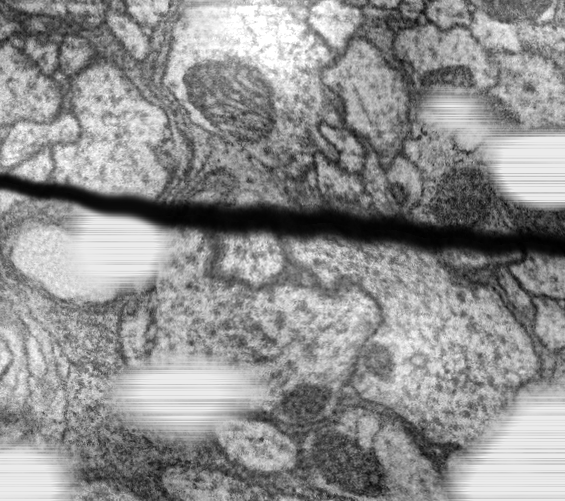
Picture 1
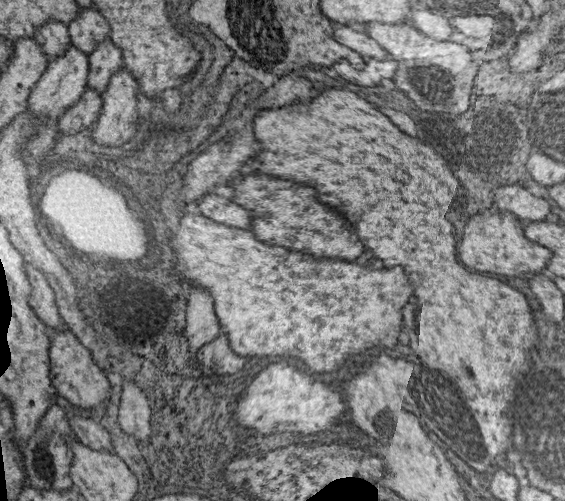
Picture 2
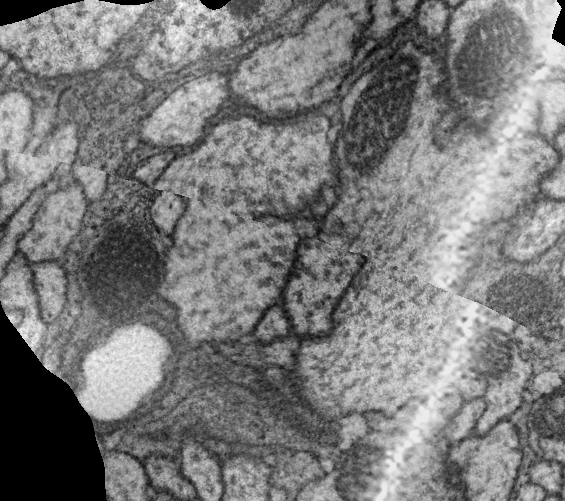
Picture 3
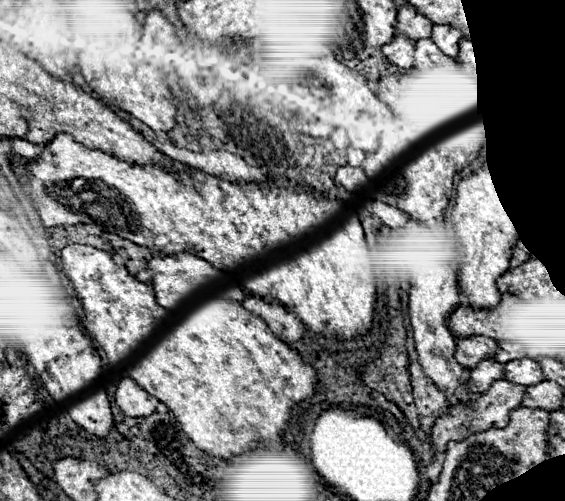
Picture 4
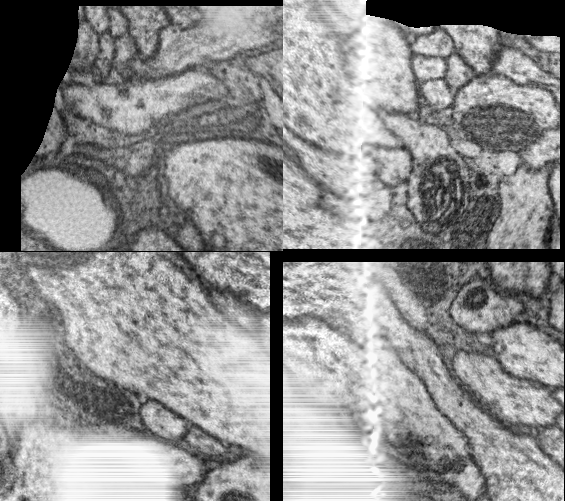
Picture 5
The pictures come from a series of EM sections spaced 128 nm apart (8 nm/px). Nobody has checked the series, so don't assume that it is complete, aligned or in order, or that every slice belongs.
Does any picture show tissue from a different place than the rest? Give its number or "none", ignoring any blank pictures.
none

